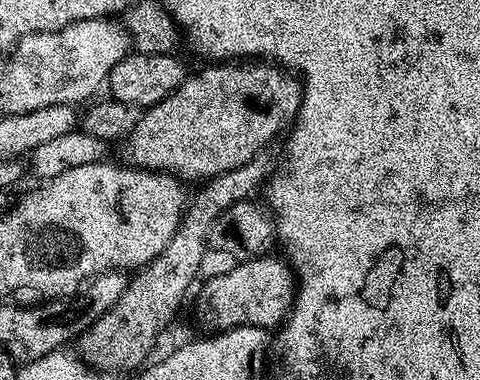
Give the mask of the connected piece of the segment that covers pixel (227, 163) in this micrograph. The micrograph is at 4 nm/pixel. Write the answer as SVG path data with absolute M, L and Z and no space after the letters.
M213 62L202 72L186 75L185 80L171 94L167 94L167 98L163 98L163 102L155 102L155 106L144 109L137 124L129 131L129 135L123 140L125 146L124 159L128 161L132 167L147 168L151 172L165 172L168 176L176 176L182 182L190 182L189 180L197 180L196 182L204 182L223 174L227 170L235 170L239 166L246 164L252 156L262 155L266 151L265 147L282 132L292 125L297 118L297 111L301 109L301 86L300 79L292 71L286 70L284 67L278 66L273 62Z

